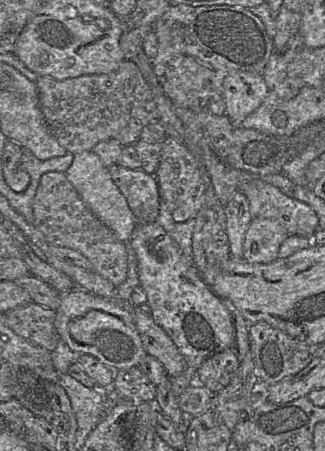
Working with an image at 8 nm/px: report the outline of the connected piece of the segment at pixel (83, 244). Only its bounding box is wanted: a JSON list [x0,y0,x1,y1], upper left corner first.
[33,171,128,287]

